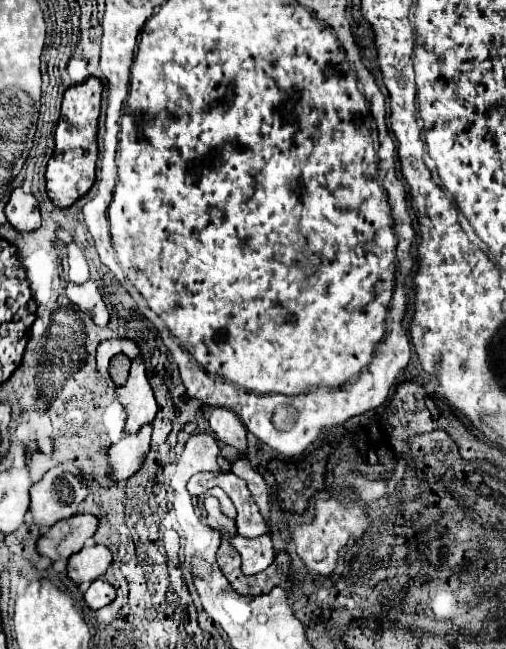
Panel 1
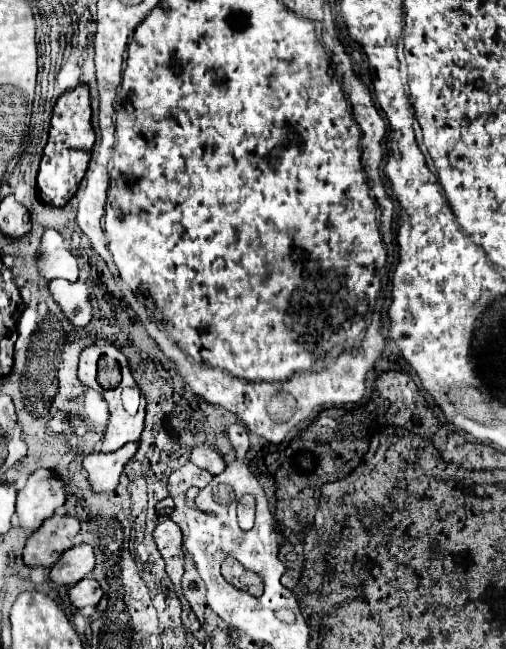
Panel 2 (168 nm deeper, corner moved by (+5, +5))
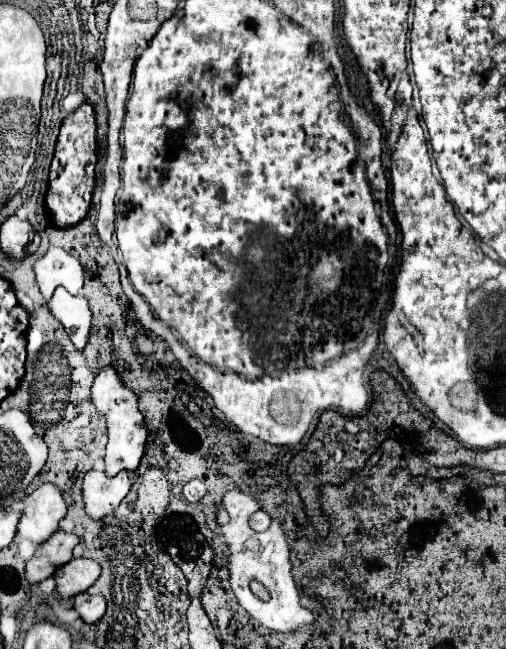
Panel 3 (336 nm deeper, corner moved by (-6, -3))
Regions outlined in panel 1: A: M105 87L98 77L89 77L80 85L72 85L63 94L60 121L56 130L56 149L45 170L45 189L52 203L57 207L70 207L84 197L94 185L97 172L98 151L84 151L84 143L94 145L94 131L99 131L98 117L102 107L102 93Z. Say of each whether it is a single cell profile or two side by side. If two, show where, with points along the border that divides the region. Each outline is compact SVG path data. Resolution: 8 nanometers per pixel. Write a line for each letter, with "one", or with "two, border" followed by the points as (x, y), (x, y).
A: one

